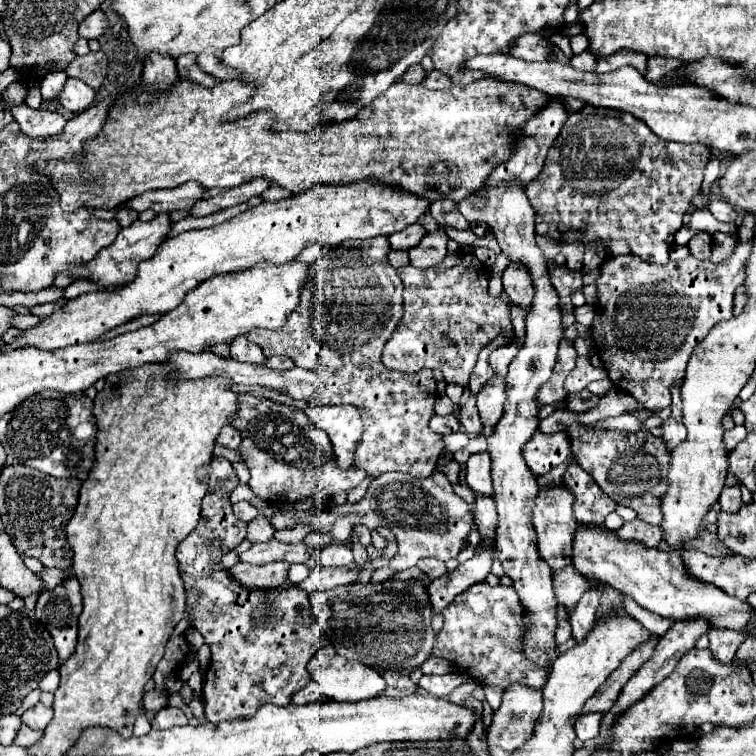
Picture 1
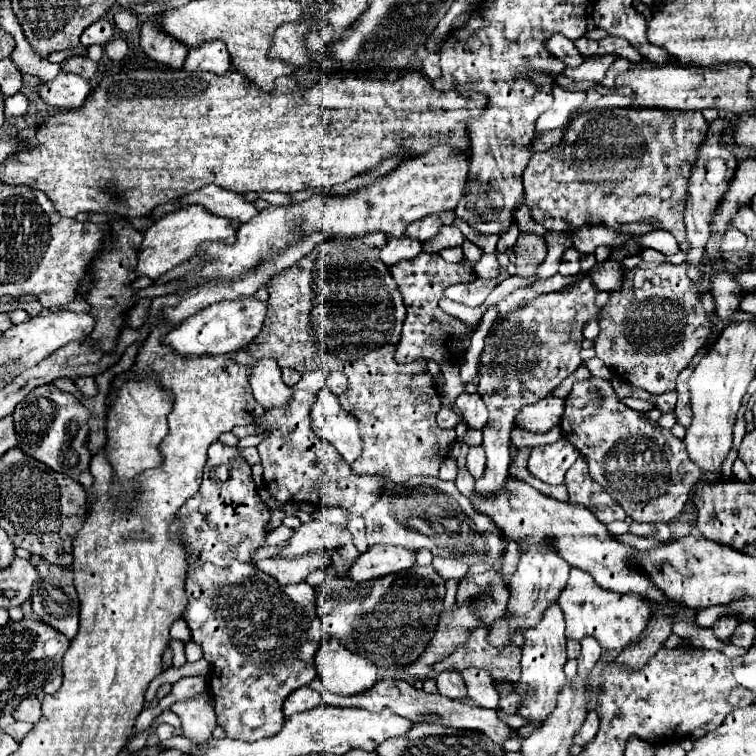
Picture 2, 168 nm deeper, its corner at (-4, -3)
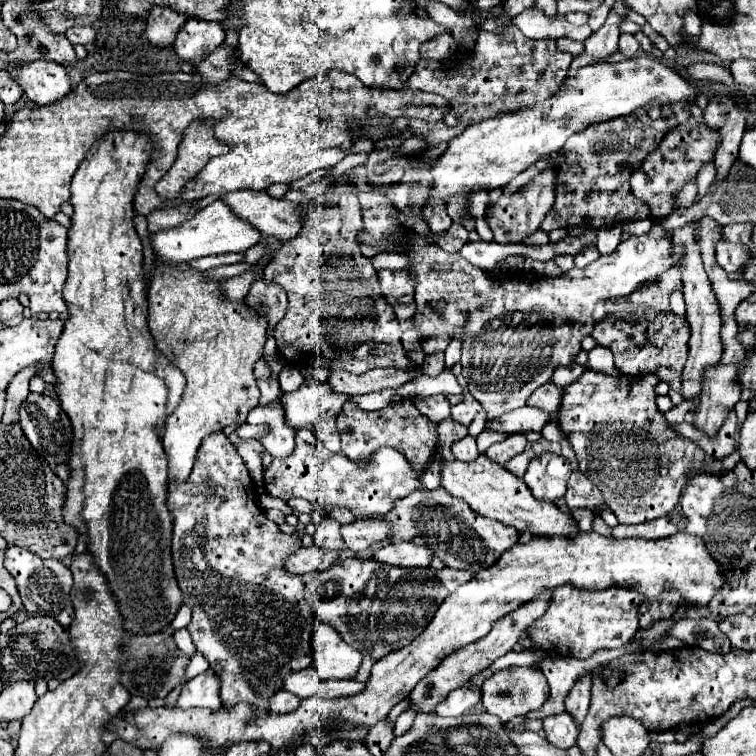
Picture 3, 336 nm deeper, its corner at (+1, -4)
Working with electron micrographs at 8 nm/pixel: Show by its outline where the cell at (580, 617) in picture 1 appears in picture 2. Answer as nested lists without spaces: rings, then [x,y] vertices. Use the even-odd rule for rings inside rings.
[[[584,637],[580,641],[580,645],[582,645],[582,651],[580,651],[580,657],[578,657],[578,673],[588,675],[592,671],[592,667],[596,665],[596,661],[600,659],[602,647],[594,637]]]

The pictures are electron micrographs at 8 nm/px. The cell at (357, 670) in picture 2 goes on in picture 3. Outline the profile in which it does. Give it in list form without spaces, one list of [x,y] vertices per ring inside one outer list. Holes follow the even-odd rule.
[[[319,620],[313,626],[311,651],[312,666],[321,678],[351,680],[363,660],[363,654],[349,646],[333,626]]]

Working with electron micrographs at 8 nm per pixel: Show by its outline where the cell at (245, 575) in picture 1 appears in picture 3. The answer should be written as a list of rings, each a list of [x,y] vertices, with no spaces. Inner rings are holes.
[[[309,546],[291,554],[289,560],[285,562],[285,568],[291,574],[307,574],[315,570],[327,570],[337,558],[339,558],[337,550],[323,550],[319,546]]]

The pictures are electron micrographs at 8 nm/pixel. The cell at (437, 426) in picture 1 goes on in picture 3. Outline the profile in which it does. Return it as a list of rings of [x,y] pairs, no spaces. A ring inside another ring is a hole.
[[[435,394],[435,396],[411,396],[411,400],[415,402],[417,410],[421,414],[425,414],[431,422],[441,422],[443,418],[449,418],[449,400],[443,394]]]

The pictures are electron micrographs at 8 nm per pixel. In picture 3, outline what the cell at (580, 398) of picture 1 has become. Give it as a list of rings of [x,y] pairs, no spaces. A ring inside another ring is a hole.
[[[587,368],[577,382],[563,388],[563,402],[557,412],[559,428],[569,438],[579,460],[579,468],[583,470],[583,474],[587,474],[587,478],[591,478],[591,482],[595,482],[595,486],[599,486],[603,500],[615,512],[621,524],[641,524],[667,516],[679,502],[679,492],[691,476],[699,472],[727,472],[741,460],[737,452],[723,460],[707,458],[697,444],[677,434],[667,424],[667,420],[655,404],[655,386],[659,382],[661,380],[655,378],[655,374],[643,374],[643,378],[631,378],[629,374],[621,374],[619,378],[613,378],[609,374]]]

